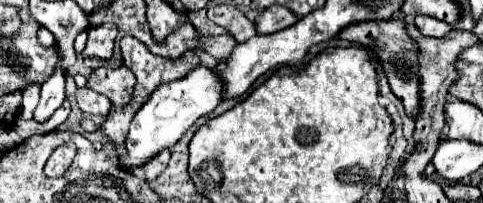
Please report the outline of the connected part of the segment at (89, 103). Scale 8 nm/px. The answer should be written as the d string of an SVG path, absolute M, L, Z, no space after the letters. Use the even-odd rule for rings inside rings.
M88 87L76 89L76 99L78 99L78 107L84 113L90 113L90 115L106 117L110 107L112 107L112 103L104 95L100 95L100 93L96 93L96 91L88 89Z

